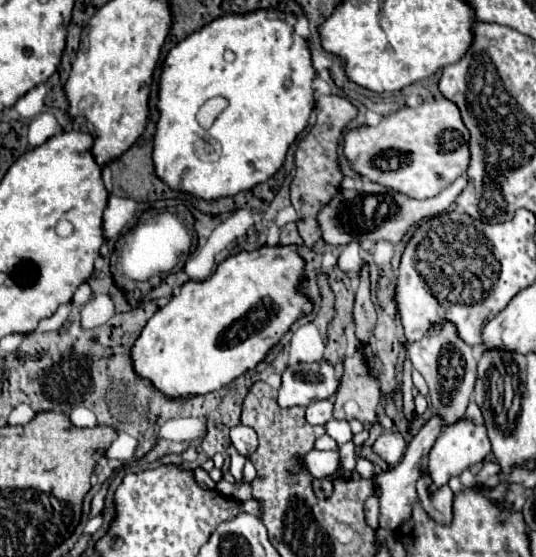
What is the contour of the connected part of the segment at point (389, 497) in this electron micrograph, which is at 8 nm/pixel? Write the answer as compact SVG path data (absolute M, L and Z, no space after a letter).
M431 415L425 421L425 425L419 429L419 433L411 439L405 457L397 465L389 467L387 471L375 473L371 477L371 481L375 481L381 489L381 513L379 513L379 529L377 529L377 539L379 541L385 541L405 519L409 519L413 501L417 499L417 493L415 493L415 483L417 483L417 477L419 477L417 469L419 469L421 461L425 459L425 455L429 453L429 449L433 447L433 443L437 441L441 429L443 429L443 417L441 415Z

